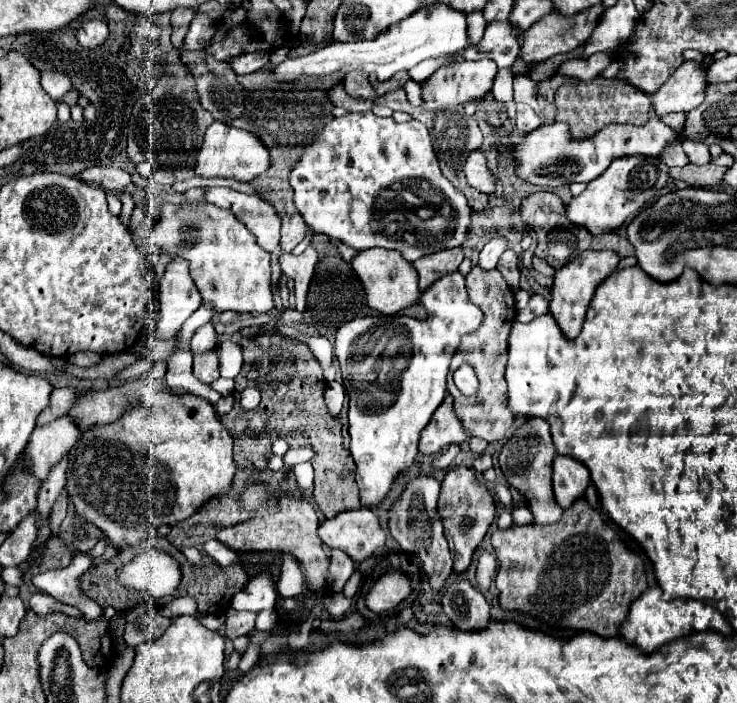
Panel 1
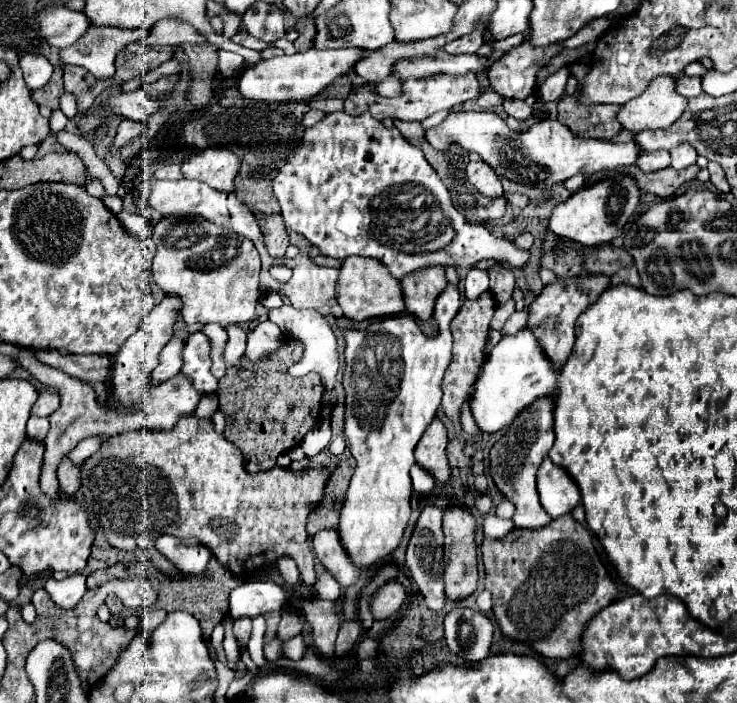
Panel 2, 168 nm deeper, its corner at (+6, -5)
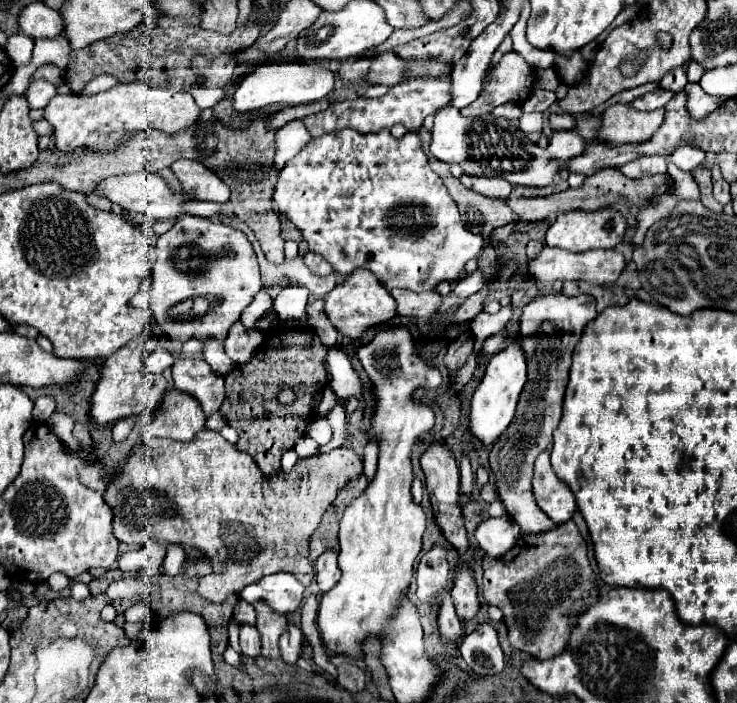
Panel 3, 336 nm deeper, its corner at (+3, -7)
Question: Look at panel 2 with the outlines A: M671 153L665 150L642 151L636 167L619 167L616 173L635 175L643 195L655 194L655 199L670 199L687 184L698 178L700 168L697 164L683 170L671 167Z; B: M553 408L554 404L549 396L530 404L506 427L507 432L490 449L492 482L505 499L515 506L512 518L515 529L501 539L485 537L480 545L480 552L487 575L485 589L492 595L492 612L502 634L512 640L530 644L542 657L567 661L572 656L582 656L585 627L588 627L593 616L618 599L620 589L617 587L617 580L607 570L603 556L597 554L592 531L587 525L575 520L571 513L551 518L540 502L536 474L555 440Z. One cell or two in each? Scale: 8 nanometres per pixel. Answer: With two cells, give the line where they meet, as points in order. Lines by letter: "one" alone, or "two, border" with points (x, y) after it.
A: two, border (670, 166), (668, 165), (655, 171), (644, 171), (636, 167)
B: two, border (554, 519), (541, 527), (515, 528)

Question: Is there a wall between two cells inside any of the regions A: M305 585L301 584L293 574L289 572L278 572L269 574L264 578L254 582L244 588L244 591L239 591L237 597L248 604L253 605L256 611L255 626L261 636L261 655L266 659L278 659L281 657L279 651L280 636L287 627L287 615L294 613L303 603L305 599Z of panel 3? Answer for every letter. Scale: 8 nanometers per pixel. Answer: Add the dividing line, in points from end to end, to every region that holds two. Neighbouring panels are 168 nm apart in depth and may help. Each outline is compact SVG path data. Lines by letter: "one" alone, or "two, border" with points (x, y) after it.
A: two, border (253, 605), (260, 601), (276, 612), (286, 615)

